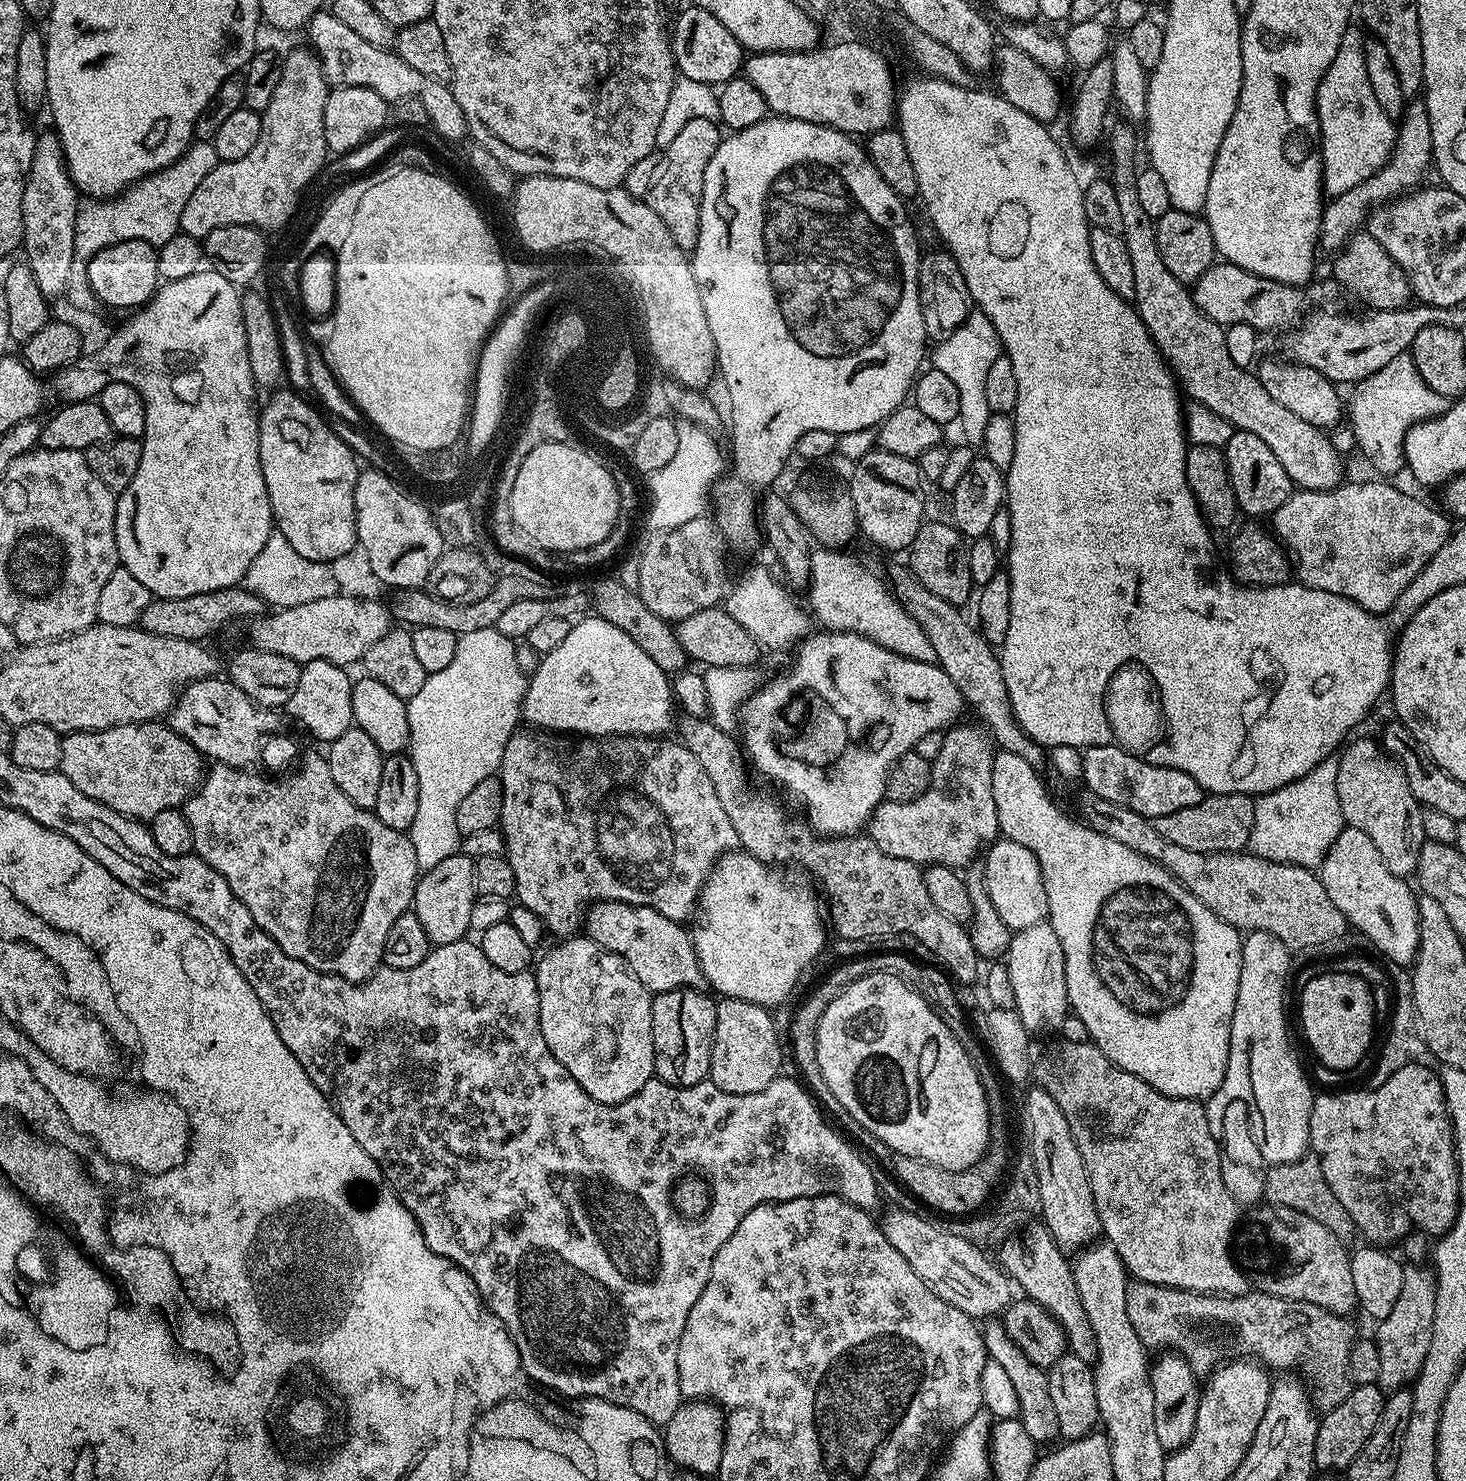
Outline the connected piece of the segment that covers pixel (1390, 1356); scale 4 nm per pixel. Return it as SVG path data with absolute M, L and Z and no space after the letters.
M1409 1263L1402 1274L1402 1290L1390 1314L1375 1325L1376 1349L1378 1350L1378 1378L1376 1383L1385 1393L1411 1385L1426 1362L1426 1350L1430 1350L1432 1319L1434 1318L1434 1298L1436 1278L1431 1267Z

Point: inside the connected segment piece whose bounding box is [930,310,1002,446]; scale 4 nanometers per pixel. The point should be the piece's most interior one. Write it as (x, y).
(966, 356)

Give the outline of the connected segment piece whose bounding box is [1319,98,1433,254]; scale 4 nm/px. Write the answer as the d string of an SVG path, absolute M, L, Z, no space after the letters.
M1422 98L1411 99L1404 109L1397 127L1395 146L1387 164L1379 169L1366 182L1348 191L1337 193L1327 201L1323 218L1320 220L1319 247L1330 251L1330 254L1341 251L1353 235L1367 223L1372 212L1377 208L1400 199L1415 191L1422 183L1422 178L1432 164L1433 135L1430 129L1429 111Z

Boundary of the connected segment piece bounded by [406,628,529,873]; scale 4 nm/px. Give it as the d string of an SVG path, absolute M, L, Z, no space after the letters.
M487 628L486 630L474 630L470 634L462 634L459 637L458 650L454 650L454 658L450 661L450 666L446 666L446 670L438 670L425 675L422 690L418 690L418 694L414 694L406 702L408 721L410 722L406 752L411 756L414 762L414 771L418 774L418 811L414 817L414 826L410 829L410 835L414 846L414 858L418 860L421 873L430 871L434 866L438 866L438 862L446 862L446 858L459 853L462 837L458 830L458 818L456 817L458 806L462 803L462 798L466 798L466 794L470 794L470 790L474 790L474 786L478 786L478 782L482 782L482 778L490 778L499 773L502 754L506 750L506 742L510 742L513 732L517 731L518 725L521 723L524 695L528 689L529 677L526 672L524 676L523 670L520 669L520 660L516 657L517 645L510 638L506 638L506 634L502 634L496 628Z

